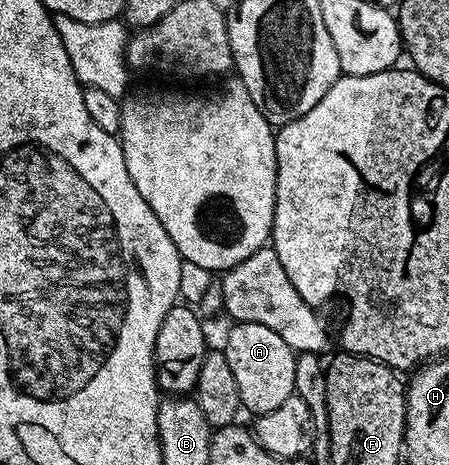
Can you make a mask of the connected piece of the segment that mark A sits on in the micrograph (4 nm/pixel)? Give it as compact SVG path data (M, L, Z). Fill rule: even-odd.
M234 323L224 354L235 374L241 407L246 413L260 414L276 410L287 402L289 396L294 395L297 356L275 330L267 330L267 326L258 324Z

